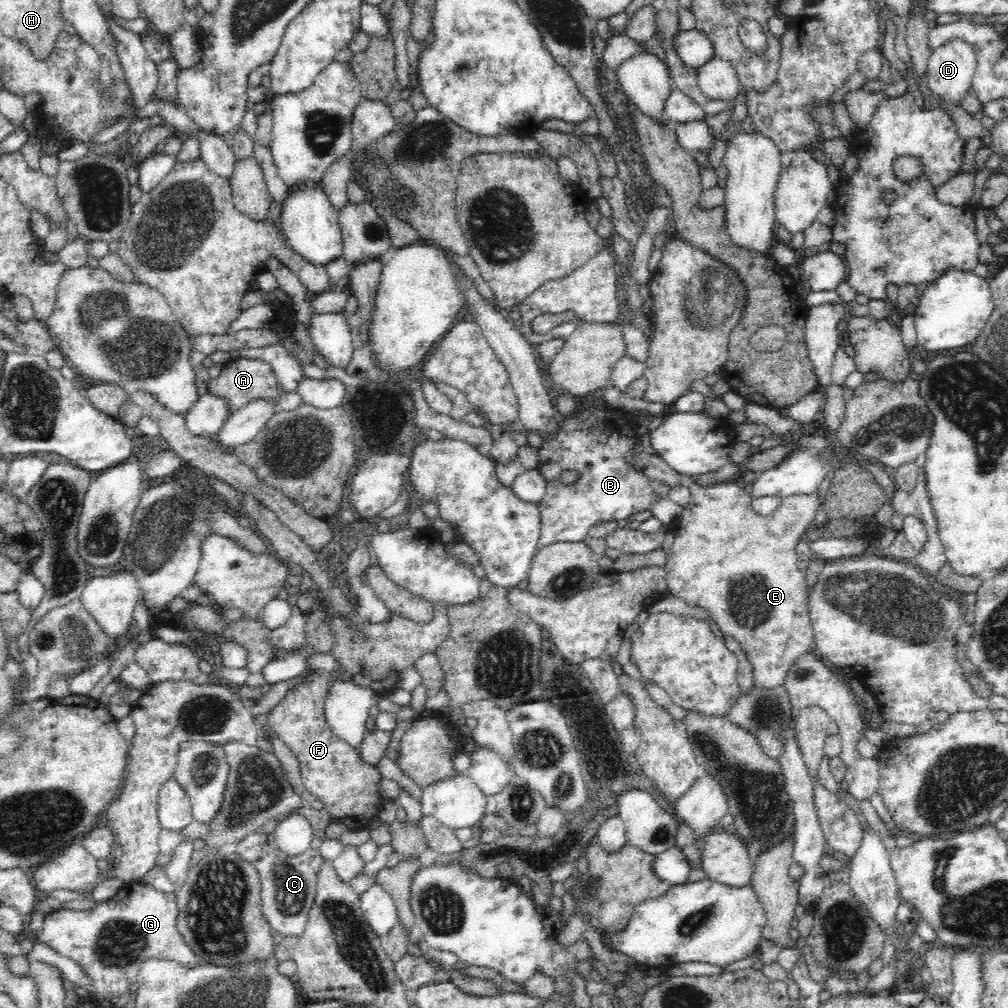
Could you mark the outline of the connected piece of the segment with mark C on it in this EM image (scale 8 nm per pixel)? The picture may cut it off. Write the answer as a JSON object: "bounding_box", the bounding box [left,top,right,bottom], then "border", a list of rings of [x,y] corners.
{"bounding_box":[236,830,327,938],"border":[[[261,830],[247,834],[237,845],[236,852],[238,855],[243,856],[244,860],[252,863],[256,870],[259,871],[263,914],[267,916],[268,925],[272,928],[275,937],[283,938],[289,935],[301,935],[301,932],[305,930],[310,907],[315,899],[320,868],[327,862],[321,855],[321,852],[310,848],[299,856],[287,856],[278,849],[273,833],[266,834]]]}

